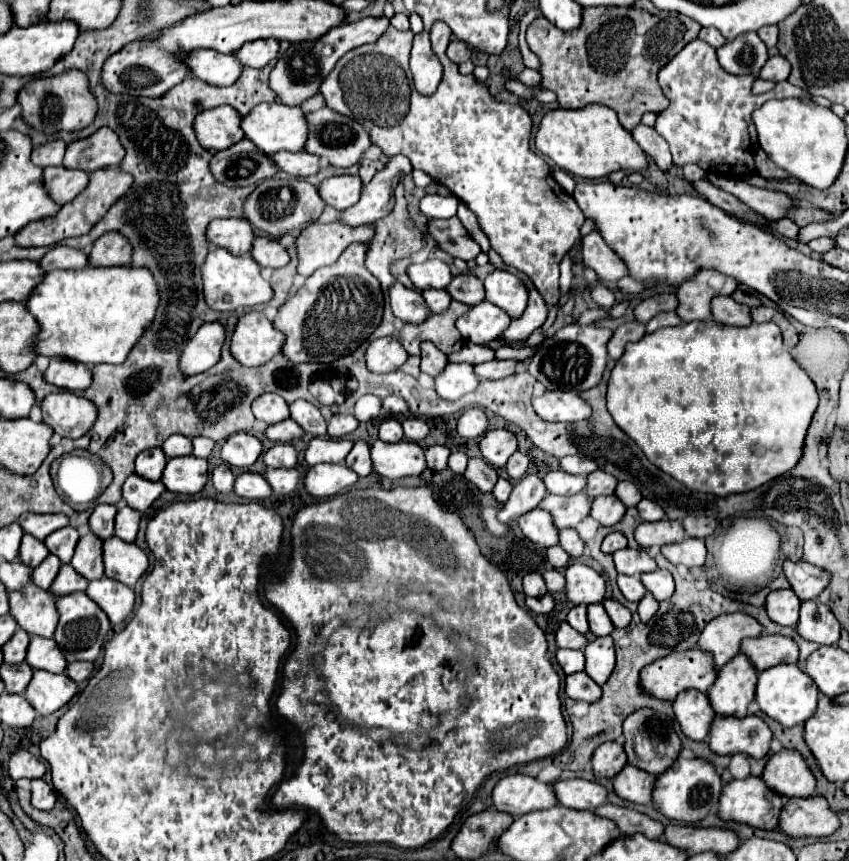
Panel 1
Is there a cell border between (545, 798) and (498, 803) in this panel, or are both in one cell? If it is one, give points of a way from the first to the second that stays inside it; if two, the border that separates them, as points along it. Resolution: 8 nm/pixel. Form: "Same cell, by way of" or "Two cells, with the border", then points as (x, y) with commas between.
Same cell, by way of (514, 809)

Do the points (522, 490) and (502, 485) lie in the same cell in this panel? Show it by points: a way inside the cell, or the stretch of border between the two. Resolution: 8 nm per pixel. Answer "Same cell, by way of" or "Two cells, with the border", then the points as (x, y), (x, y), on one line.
Two cells, with the border (504, 504), (507, 502), (507, 499), (509, 499), (509, 495), (511, 494), (513, 481)

